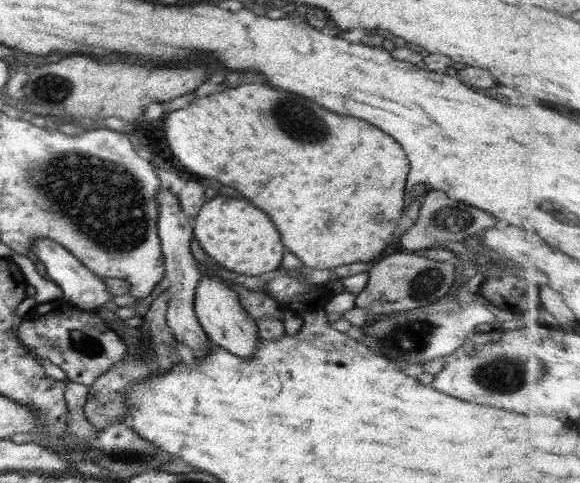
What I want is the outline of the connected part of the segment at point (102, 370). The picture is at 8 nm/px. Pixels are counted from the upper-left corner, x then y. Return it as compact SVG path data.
M63 298L52 300L50 303L37 303L19 323L17 339L20 339L21 343L36 357L39 356L60 367L68 376L69 381L85 386L92 386L100 375L105 375L113 368L113 365L119 363L127 355L126 344L112 330L110 324L102 319L98 314L98 309L84 311L76 308Z

